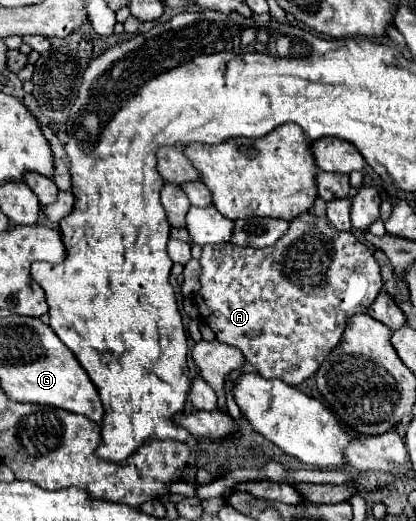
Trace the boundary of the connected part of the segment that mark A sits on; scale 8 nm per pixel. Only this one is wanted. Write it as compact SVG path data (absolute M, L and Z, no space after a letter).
M301 213L289 221L287 233L271 247L203 245L199 261L201 289L197 299L201 319L215 331L221 343L241 349L261 377L281 379L291 387L299 387L319 369L329 351L341 341L347 319L357 313L367 313L367 307L383 289L379 263L371 249L353 231L331 229L327 217L313 213Z

